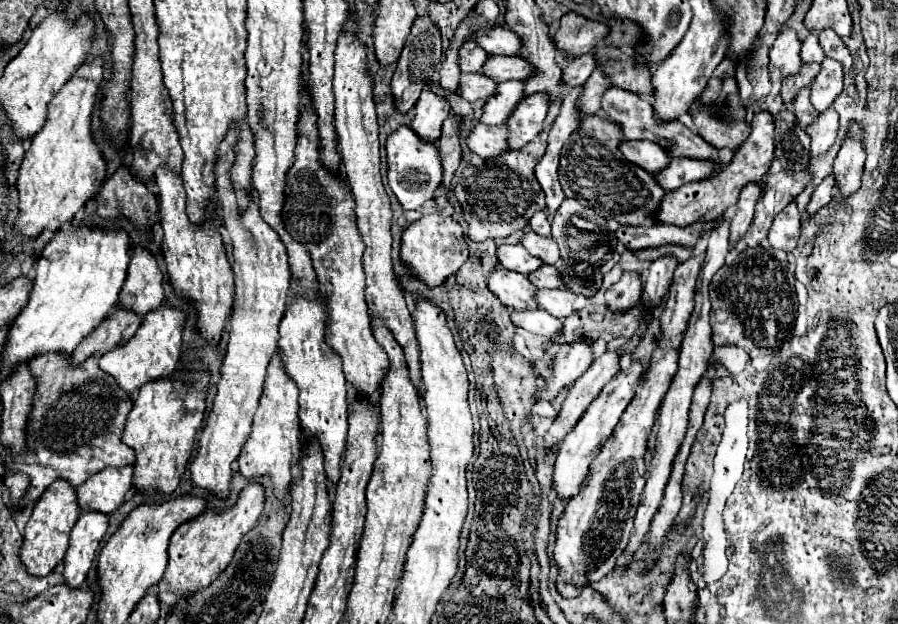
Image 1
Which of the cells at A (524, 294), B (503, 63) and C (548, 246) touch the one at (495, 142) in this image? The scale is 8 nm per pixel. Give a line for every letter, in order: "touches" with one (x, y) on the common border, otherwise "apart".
A: apart
B: apart
C: apart

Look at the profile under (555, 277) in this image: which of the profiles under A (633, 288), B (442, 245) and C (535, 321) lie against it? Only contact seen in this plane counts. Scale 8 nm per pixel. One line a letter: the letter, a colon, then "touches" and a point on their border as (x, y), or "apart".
A: apart
B: apart
C: apart

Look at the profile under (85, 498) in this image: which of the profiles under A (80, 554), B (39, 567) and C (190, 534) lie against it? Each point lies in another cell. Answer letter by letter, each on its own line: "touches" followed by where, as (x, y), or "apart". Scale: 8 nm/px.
A: touches (93, 510)
B: touches (76, 498)
C: apart

